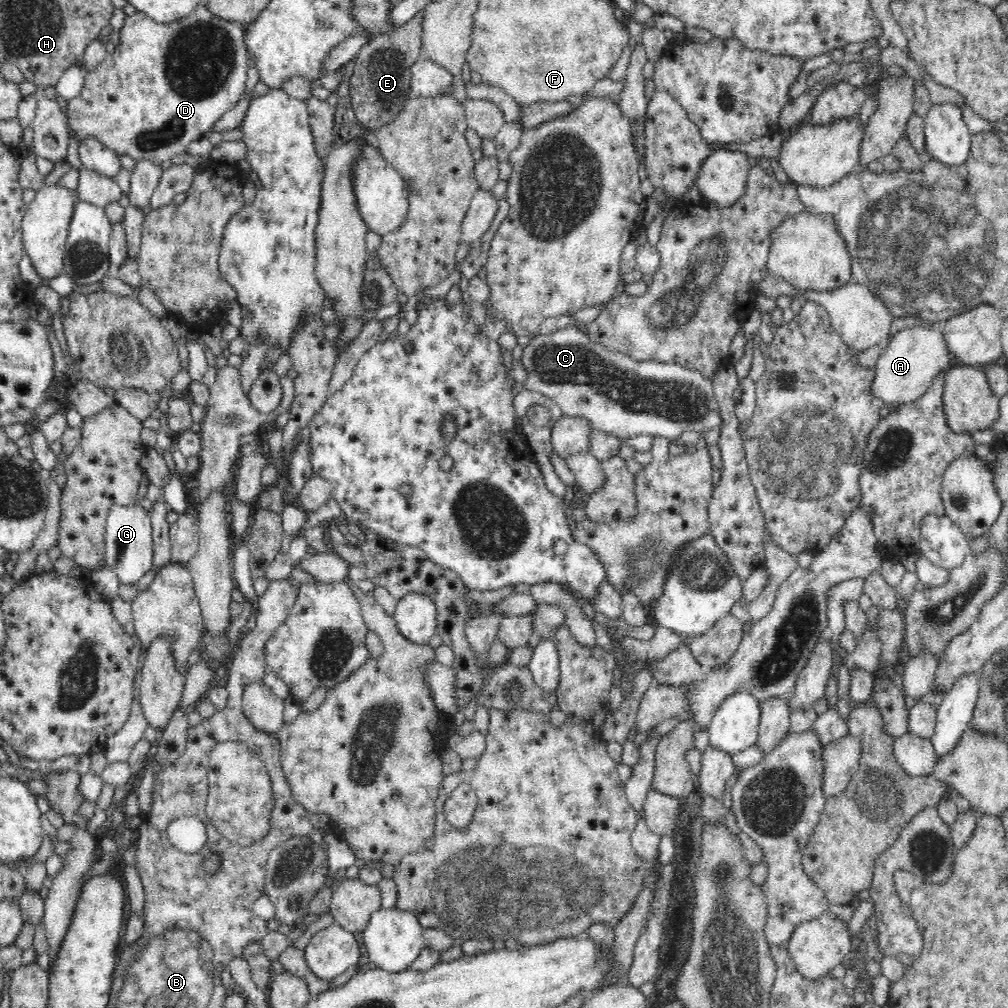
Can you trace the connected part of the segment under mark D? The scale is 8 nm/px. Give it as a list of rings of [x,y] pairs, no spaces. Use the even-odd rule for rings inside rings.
[[[200,4],[188,16],[166,24],[136,10],[135,14],[126,15],[119,38],[122,44],[114,54],[107,54],[102,64],[88,72],[82,92],[66,100],[68,134],[75,134],[79,144],[84,139],[98,139],[118,155],[128,154],[136,160],[148,159],[166,166],[172,156],[186,151],[190,142],[210,132],[244,94],[249,70],[245,29],[242,23],[216,17],[206,5]]]

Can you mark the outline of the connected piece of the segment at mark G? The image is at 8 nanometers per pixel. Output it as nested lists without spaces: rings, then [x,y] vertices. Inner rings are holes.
[[[140,505],[112,506],[107,514],[105,528],[105,564],[104,567],[113,570],[120,583],[137,583],[149,570],[152,570],[153,531],[151,515]]]

